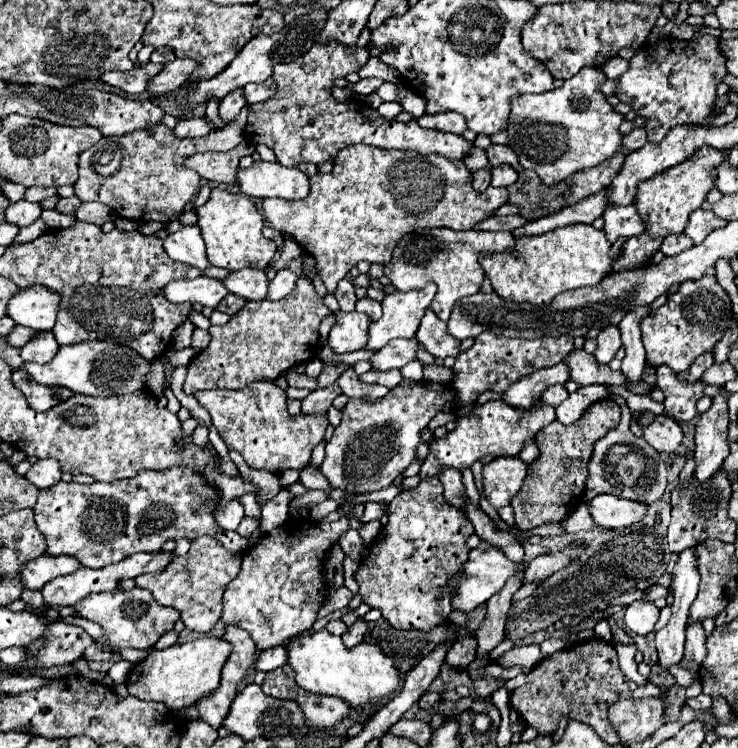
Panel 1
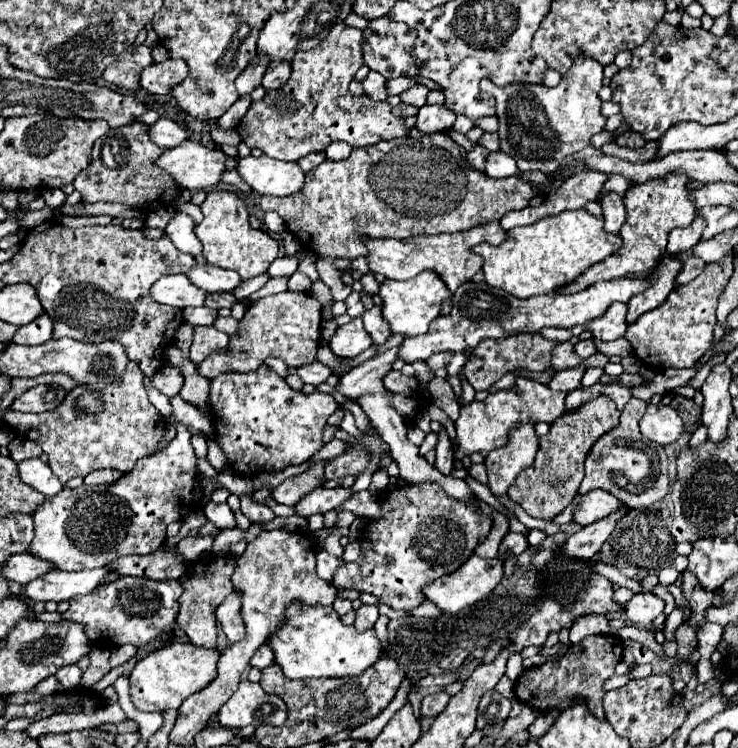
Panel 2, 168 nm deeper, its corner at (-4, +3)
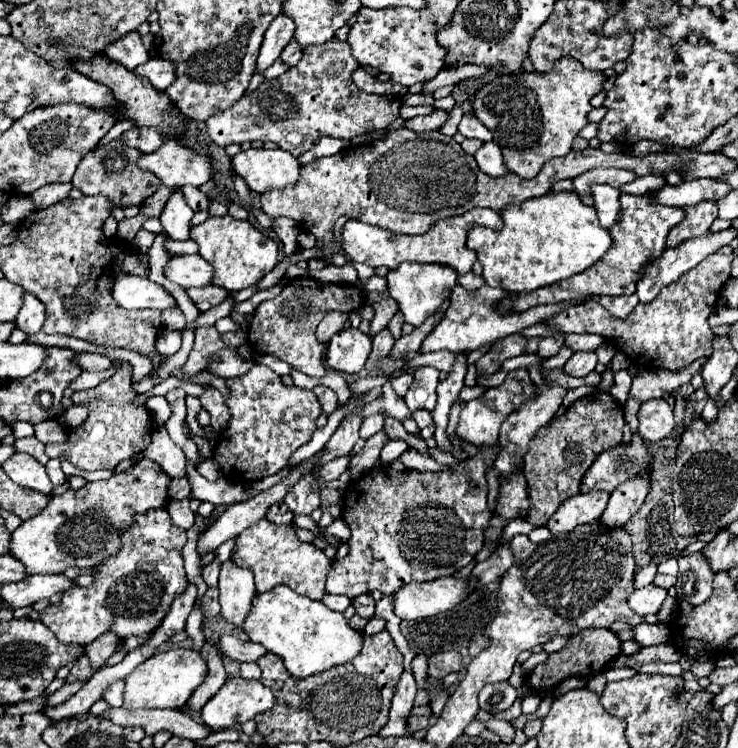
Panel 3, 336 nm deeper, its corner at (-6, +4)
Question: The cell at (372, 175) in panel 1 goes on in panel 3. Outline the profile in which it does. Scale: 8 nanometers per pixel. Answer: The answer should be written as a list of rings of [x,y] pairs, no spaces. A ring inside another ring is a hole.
[[[408,128],[392,130],[384,140],[372,144],[348,146],[328,158],[314,160],[300,168],[300,180],[294,188],[262,194],[262,210],[272,218],[292,218],[300,230],[314,234],[318,242],[332,248],[334,222],[340,216],[360,220],[392,234],[424,234],[438,220],[462,216],[472,208],[490,208],[502,212],[510,204],[522,204],[524,200],[544,196],[558,180],[580,176],[594,168],[622,168],[636,176],[666,176],[668,172],[680,172],[684,160],[680,154],[606,154],[600,148],[572,150],[568,156],[548,160],[540,170],[540,176],[524,180],[512,172],[500,178],[480,172],[474,156],[466,154],[462,146],[442,132],[412,132]]]

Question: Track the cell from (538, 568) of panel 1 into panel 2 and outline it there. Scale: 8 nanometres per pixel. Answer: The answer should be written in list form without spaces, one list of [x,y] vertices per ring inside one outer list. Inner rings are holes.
[[[622,505],[622,509],[618,509],[618,513],[612,513],[610,517],[604,517],[602,521],[596,521],[592,525],[586,525],[580,531],[576,531],[564,543],[566,555],[578,557],[578,559],[592,559],[600,551],[600,547],[606,543],[610,533],[614,531],[618,519],[624,517],[626,513],[628,513],[628,505]]]

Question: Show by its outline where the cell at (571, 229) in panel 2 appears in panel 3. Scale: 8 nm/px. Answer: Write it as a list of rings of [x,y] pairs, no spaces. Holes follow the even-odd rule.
[[[574,190],[512,204],[502,212],[502,218],[504,228],[500,232],[472,226],[466,246],[476,250],[486,284],[514,294],[532,292],[580,274],[612,248],[612,236],[598,224],[596,208],[582,204]]]

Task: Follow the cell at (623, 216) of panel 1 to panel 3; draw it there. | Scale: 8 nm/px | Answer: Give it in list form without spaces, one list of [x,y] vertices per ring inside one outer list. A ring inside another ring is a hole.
[[[594,184],[592,186],[594,206],[598,210],[598,220],[604,228],[610,228],[620,216],[620,192],[608,184]]]

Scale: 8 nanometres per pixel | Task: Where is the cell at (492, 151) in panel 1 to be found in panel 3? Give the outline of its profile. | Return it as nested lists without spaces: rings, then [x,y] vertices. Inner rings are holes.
[[[464,116],[460,126],[458,126],[458,132],[464,134],[466,138],[478,138],[482,142],[492,142],[492,132],[476,118],[470,118],[470,116]]]

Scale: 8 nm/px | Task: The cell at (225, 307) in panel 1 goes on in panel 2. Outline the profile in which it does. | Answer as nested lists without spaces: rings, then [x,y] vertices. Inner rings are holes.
[[[210,293],[210,297],[206,297],[206,307],[212,307],[212,309],[232,307],[234,301],[236,299],[232,293]]]

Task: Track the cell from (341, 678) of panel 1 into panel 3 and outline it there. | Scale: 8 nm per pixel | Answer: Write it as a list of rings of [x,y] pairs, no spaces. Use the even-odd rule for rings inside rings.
[[[276,586],[254,598],[252,614],[244,620],[242,630],[252,642],[262,644],[268,652],[280,656],[288,672],[296,678],[306,678],[334,666],[352,662],[362,652],[364,632],[348,626],[342,612],[334,612],[322,602],[304,598],[288,586]]]

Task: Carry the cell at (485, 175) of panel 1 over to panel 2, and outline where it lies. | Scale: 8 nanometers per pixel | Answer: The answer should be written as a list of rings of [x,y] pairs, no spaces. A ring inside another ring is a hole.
[[[476,143],[476,145],[468,151],[468,163],[470,163],[470,165],[474,165],[474,169],[484,171],[486,155],[488,155],[488,149],[482,149],[482,145],[478,145],[478,143]]]

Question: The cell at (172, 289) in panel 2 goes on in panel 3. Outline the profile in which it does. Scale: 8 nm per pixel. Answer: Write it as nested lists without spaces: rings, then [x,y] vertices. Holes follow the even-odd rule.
[[[124,276],[114,280],[112,296],[122,308],[156,308],[166,310],[176,306],[176,298],[160,284],[148,280],[148,276]]]

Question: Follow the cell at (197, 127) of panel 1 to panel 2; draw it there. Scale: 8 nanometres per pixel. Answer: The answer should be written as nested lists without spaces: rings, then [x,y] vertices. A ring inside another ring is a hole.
[[[158,119],[156,123],[150,125],[150,137],[154,141],[154,145],[158,147],[174,147],[174,145],[180,145],[182,141],[188,139],[188,133],[182,125],[170,121],[170,119]]]

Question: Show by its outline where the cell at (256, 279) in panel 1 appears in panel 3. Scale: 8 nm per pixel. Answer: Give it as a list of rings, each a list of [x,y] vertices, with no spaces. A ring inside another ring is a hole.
[[[176,256],[176,260],[168,260],[164,268],[166,278],[180,284],[182,288],[202,288],[212,284],[214,268],[202,256]]]

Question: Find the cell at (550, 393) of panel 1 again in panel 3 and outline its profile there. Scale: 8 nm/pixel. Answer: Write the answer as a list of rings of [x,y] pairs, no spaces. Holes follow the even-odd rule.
[[[576,352],[566,364],[564,364],[564,372],[570,374],[570,376],[586,376],[594,370],[596,366],[596,354],[594,352]]]

